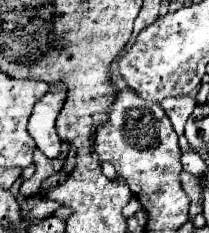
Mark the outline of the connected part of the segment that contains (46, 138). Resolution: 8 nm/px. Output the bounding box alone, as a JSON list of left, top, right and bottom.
[28,84,66,158]

